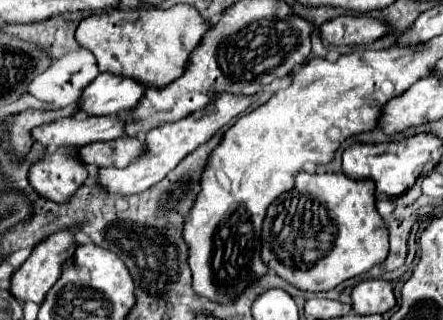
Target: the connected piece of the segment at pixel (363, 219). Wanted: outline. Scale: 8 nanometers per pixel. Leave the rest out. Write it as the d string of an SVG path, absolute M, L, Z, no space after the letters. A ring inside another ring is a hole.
M299 172L295 176L295 186L291 192L285 192L285 196L279 196L267 210L265 222L263 222L263 234L261 234L261 256L263 262L267 264L269 270L275 270L277 276L281 276L283 280L287 280L289 284L293 284L299 290L311 290L311 292L321 292L321 290L333 290L335 286L339 286L341 282L359 276L363 272L367 272L369 268L373 268L375 264L381 264L387 256L387 244L389 244L389 236L387 236L387 226L383 222L383 218L375 212L375 184L371 184L369 180L349 180L345 174L335 174L335 172L327 172L327 174L307 174L307 172Z

